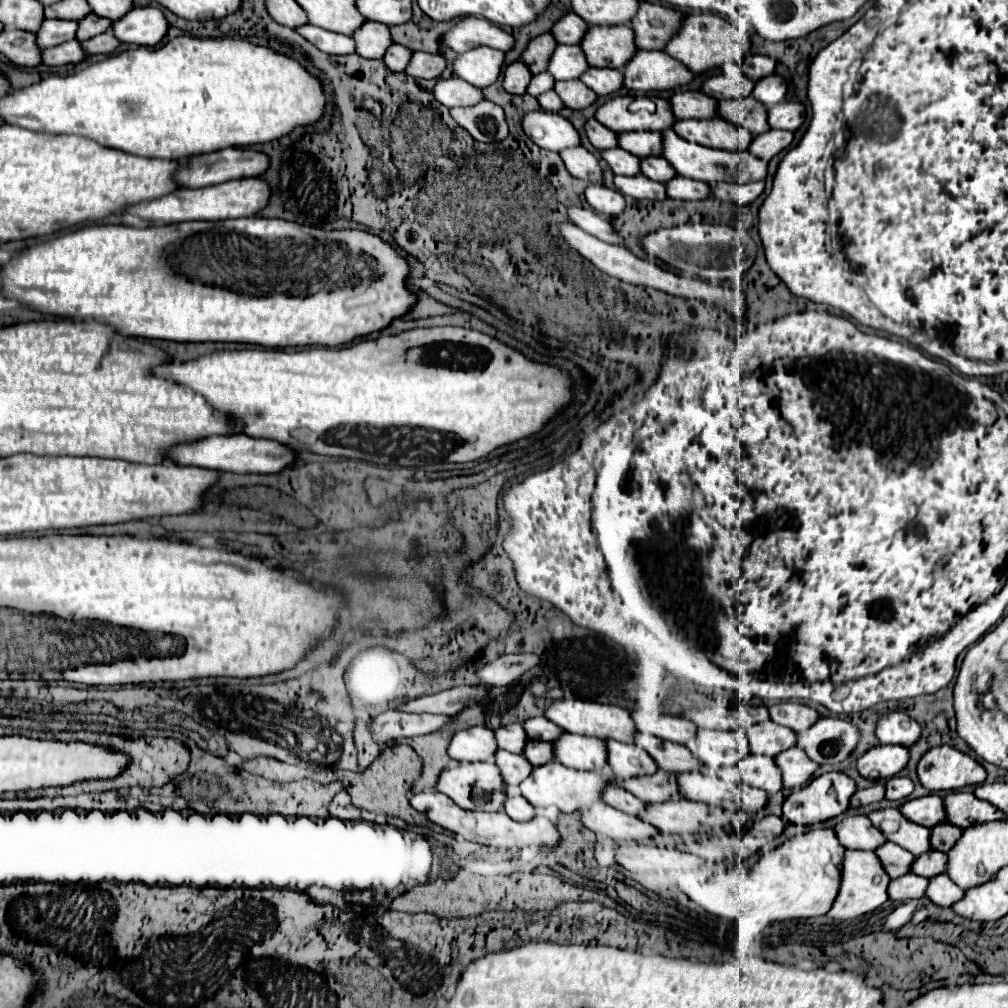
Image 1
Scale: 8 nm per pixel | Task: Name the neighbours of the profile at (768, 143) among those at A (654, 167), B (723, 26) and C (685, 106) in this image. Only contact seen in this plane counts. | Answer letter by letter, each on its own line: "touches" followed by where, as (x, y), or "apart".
A: apart
B: apart
C: apart

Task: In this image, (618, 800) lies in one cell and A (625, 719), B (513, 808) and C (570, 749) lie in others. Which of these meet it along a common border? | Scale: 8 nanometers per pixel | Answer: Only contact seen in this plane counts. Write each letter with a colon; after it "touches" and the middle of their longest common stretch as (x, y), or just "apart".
A: apart
B: apart
C: apart

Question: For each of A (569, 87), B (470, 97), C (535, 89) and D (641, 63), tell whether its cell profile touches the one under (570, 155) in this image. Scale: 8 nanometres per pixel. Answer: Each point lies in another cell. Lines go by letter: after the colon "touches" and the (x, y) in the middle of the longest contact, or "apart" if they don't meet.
A: apart
B: apart
C: apart
D: apart

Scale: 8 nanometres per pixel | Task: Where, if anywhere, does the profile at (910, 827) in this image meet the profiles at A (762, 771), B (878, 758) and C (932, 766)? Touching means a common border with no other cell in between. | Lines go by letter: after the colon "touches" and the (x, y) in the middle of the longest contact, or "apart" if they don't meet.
A: apart
B: apart
C: apart

